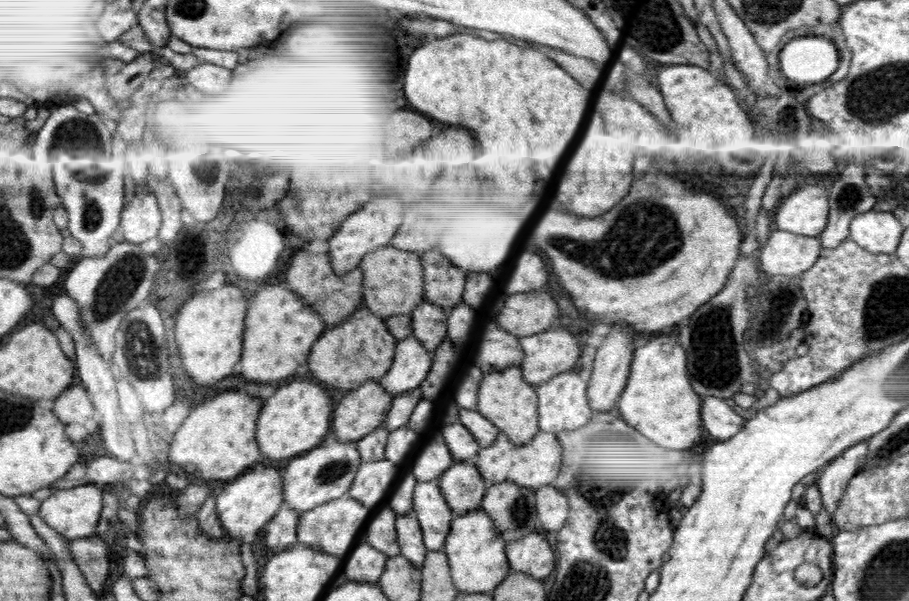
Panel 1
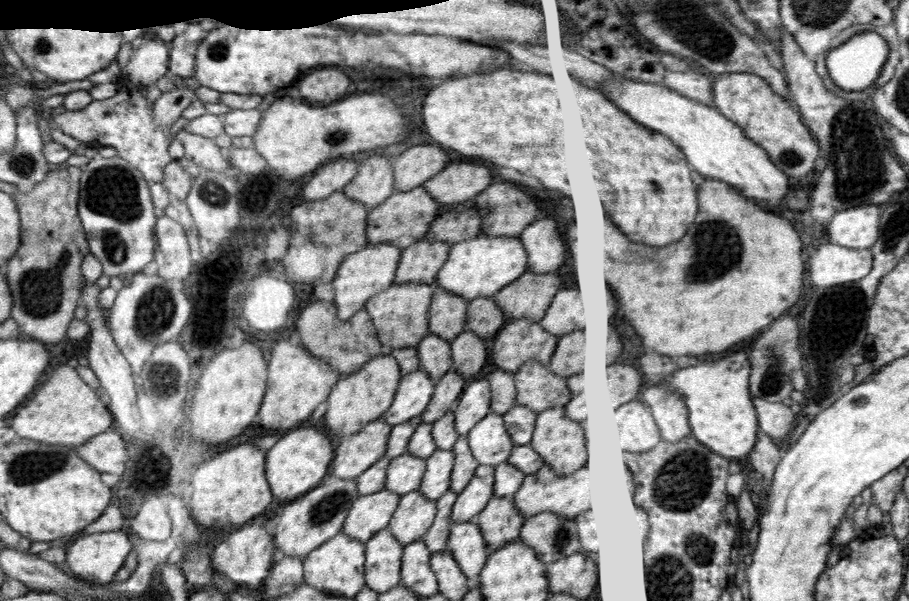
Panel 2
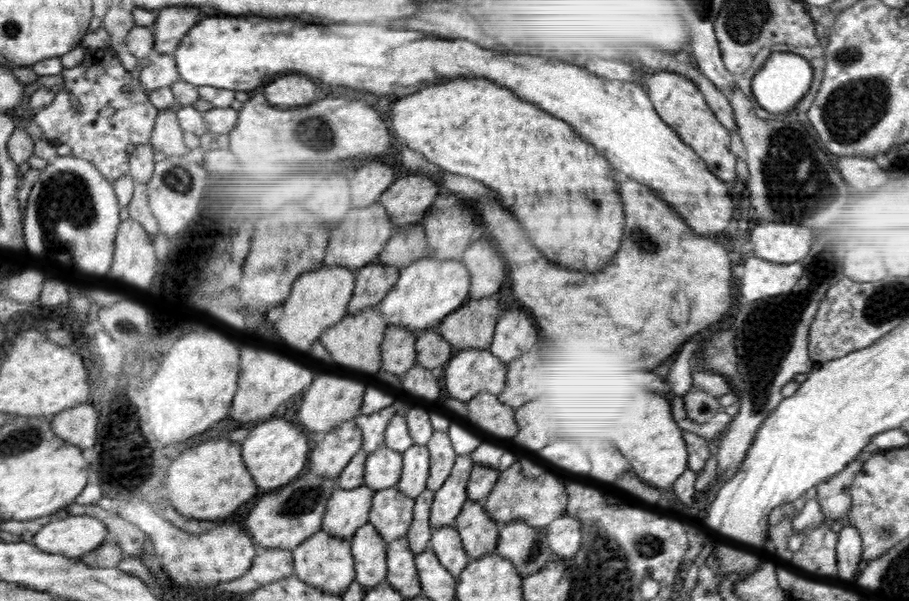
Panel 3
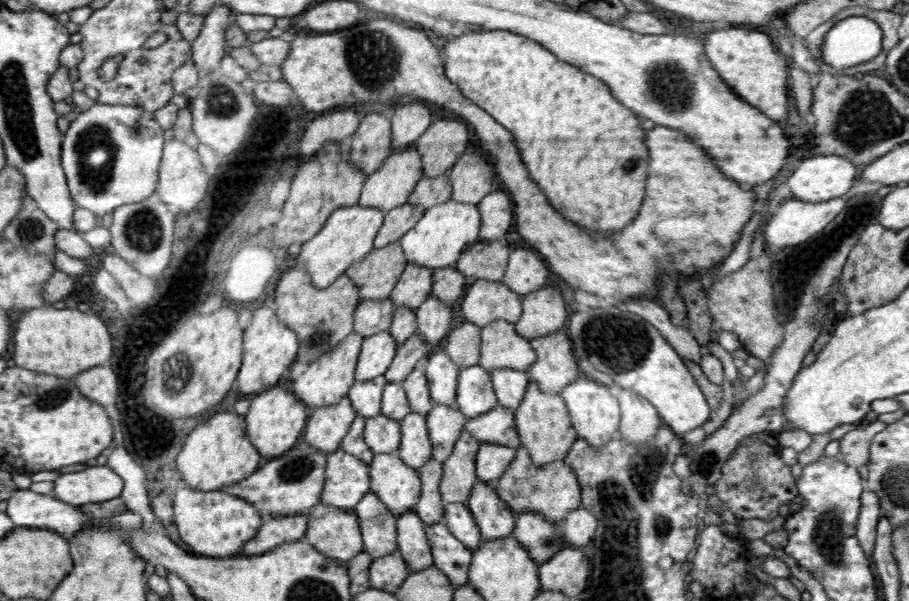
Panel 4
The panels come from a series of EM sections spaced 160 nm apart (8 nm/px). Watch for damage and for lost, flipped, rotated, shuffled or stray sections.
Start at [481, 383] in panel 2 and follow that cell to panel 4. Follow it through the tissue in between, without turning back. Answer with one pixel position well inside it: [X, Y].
[443, 374]

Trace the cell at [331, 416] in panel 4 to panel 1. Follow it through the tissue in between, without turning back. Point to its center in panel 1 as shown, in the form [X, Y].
[361, 411]

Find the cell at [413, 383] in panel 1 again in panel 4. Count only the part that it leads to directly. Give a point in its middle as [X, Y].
[378, 351]

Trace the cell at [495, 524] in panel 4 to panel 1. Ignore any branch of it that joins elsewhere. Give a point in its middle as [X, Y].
[464, 487]

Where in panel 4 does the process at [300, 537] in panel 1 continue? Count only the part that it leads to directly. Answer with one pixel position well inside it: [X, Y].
[337, 533]

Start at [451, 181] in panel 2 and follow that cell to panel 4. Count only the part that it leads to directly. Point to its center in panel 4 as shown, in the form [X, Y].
[444, 143]

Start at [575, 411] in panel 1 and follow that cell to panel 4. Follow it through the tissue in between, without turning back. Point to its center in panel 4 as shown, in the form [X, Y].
[595, 412]

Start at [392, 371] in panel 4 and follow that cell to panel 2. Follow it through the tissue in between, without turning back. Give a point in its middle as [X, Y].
[451, 387]

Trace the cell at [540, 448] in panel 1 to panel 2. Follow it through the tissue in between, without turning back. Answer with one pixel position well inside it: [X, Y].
[572, 495]

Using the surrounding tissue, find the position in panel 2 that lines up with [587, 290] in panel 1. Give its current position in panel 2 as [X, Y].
[656, 310]

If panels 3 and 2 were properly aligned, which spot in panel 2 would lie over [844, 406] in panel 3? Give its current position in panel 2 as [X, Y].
[903, 400]

